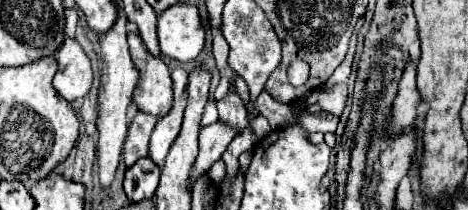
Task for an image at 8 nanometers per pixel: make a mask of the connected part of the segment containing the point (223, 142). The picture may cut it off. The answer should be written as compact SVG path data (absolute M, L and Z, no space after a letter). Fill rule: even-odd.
M217 121L209 127L203 127L199 131L199 157L191 171L191 181L197 181L203 173L209 171L209 167L221 159L227 145L235 139L239 131L227 127L223 121Z

